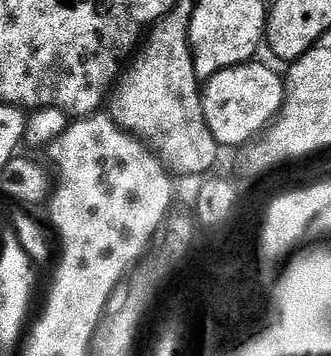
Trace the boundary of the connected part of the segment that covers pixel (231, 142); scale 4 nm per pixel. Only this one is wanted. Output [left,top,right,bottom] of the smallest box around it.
[201,61,286,147]

